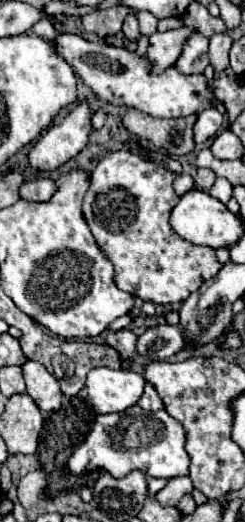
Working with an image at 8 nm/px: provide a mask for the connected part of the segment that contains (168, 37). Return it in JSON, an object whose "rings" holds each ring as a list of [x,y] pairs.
{"rings":[[[182,25],[178,29],[168,29],[164,33],[154,33],[150,35],[150,45],[148,45],[148,59],[152,61],[154,71],[164,71],[164,67],[172,67],[176,59],[180,57],[184,43],[198,33],[198,29],[190,25]]]}

